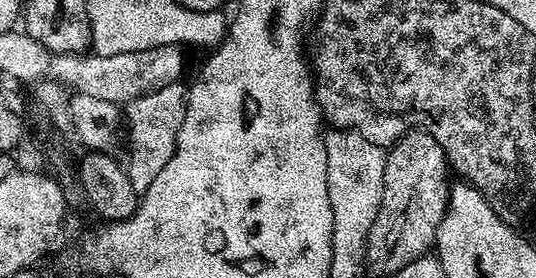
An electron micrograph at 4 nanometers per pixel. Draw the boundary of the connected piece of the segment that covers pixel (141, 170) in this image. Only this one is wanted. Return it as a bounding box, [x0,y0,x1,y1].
[124,83,187,186]

